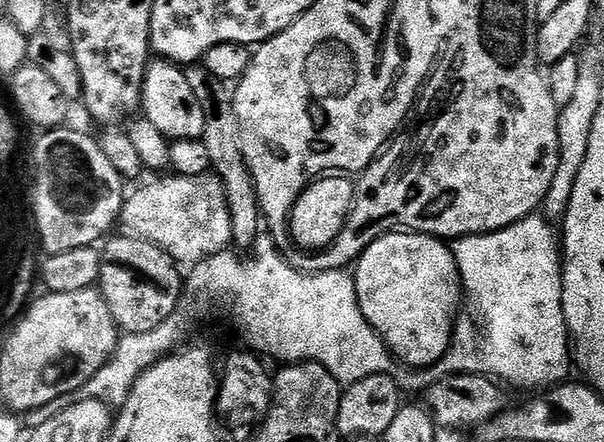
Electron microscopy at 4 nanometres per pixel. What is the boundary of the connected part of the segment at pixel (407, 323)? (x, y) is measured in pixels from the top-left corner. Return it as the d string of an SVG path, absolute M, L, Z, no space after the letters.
M389 233L375 239L364 250L354 267L358 305L366 321L380 335L380 339L405 368L435 367L452 344L458 322L456 310L462 303L462 284L456 258L445 240L419 233Z

